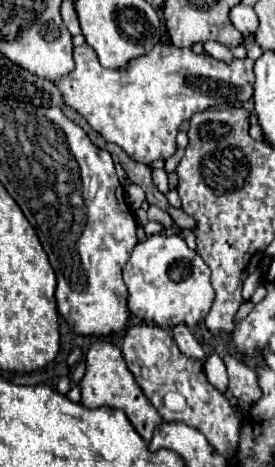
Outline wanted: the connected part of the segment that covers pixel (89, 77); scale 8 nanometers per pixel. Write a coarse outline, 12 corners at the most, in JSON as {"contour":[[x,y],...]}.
{"contour":[[84,43],[56,87],[150,165],[178,127],[252,97],[254,61],[158,43],[126,69]]}

